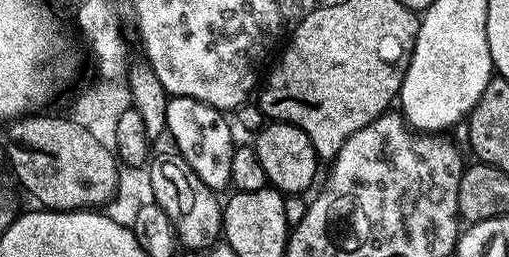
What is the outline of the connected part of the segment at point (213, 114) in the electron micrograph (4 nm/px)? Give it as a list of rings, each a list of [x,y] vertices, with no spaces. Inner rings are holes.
[[[173,95],[167,104],[165,129],[173,137],[173,145],[190,168],[213,192],[227,189],[230,185],[231,157],[236,147],[232,136],[232,124],[227,115],[193,97]]]

